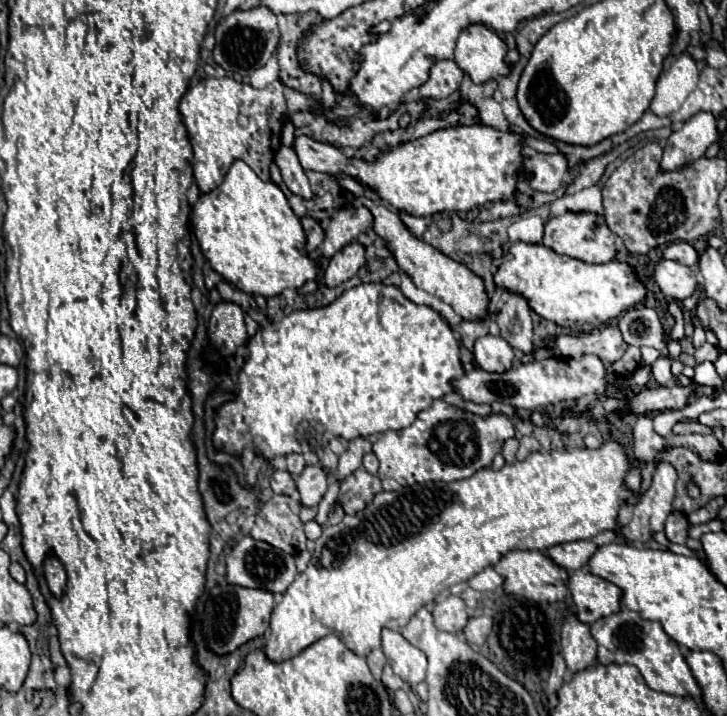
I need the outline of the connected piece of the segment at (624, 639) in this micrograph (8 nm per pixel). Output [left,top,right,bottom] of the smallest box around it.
[590,608,702,698]

